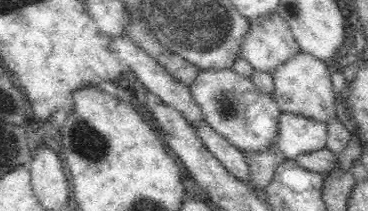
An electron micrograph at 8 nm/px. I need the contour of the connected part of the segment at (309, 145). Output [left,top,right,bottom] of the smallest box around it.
[276,113,328,159]

